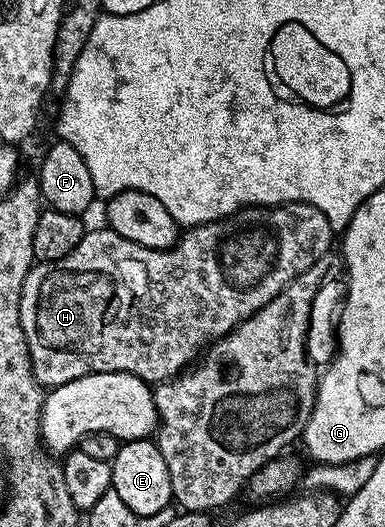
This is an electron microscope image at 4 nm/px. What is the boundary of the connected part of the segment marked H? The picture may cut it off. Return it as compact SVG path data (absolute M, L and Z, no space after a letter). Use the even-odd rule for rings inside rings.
M279 204L276 208L243 208L241 211L236 212L233 216L227 216L223 220L212 220L206 224L199 224L196 228L190 228L180 233L179 239L172 248L164 248L163 250L151 250L147 246L139 246L135 242L127 242L127 238L123 238L119 234L115 234L107 226L101 226L94 230L86 231L85 237L79 242L79 246L75 246L75 250L71 250L71 254L67 254L63 258L58 260L52 260L46 264L37 262L34 263L30 272L27 274L26 281L22 286L22 302L19 304L19 318L21 319L21 325L23 326L23 334L25 335L25 341L29 347L29 357L33 363L33 373L35 378L46 389L58 388L63 382L71 382L75 378L83 378L87 374L92 372L130 372L139 377L140 380L146 382L160 382L163 380L171 380L174 376L186 371L202 355L203 349L212 344L215 340L220 340L221 337L227 335L232 328L238 328L240 324L247 319L248 316L254 316L257 311L263 306L267 306L267 302L271 302L275 299L284 288L291 283L299 274L303 274L309 269L315 262L319 262L319 258L329 256L331 247L335 244L335 233L331 222L327 222L327 218L319 210L315 210L310 204Z

